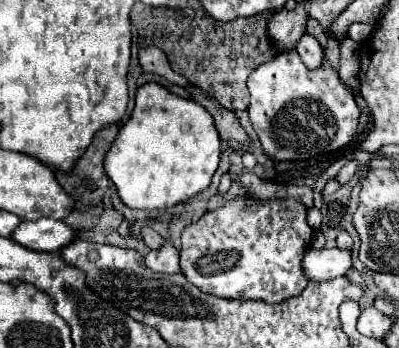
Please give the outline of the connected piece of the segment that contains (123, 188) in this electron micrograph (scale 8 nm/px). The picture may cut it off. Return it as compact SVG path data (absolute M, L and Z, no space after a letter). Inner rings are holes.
M149 82L137 88L133 114L119 128L103 166L125 206L163 210L205 190L219 166L219 154L221 140L211 114L201 104Z

